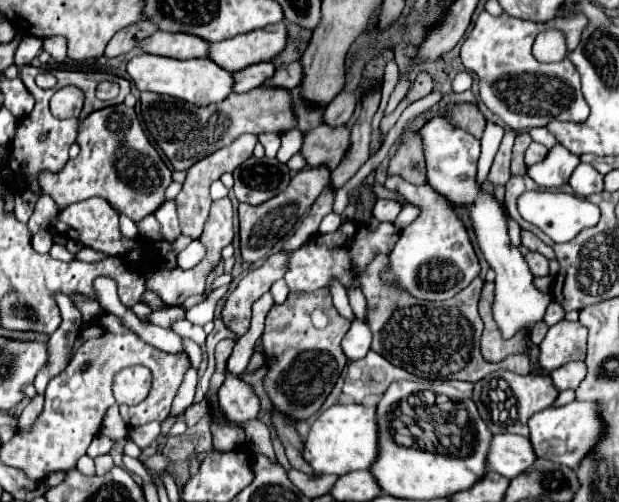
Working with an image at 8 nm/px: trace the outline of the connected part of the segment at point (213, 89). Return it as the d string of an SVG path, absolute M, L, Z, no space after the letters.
M139 53L129 59L127 73L139 91L153 91L159 95L169 95L169 97L183 99L193 105L219 103L221 99L225 99L231 93L231 87L233 87L231 73L221 69L217 63L213 63L207 57L179 61L179 59L171 59L171 57Z

